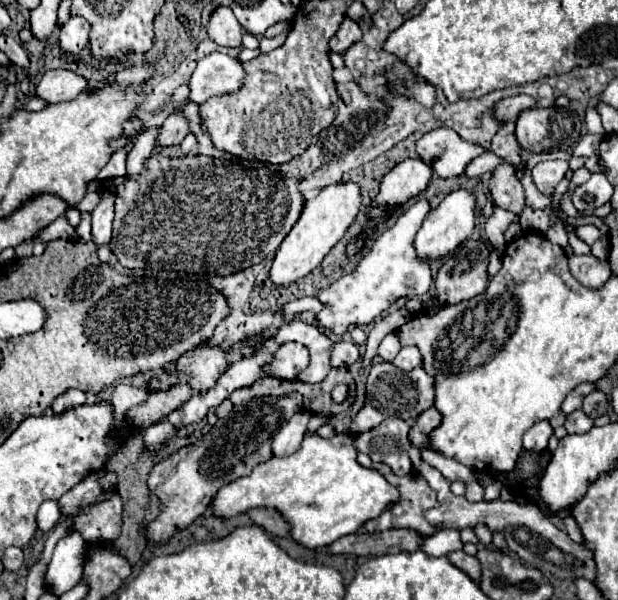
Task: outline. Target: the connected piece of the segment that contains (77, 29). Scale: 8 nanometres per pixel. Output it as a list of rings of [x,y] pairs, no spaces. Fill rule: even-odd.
[[[70,16],[66,24],[60,28],[60,46],[66,52],[80,52],[88,44],[88,34],[90,34],[90,24],[82,16]]]

